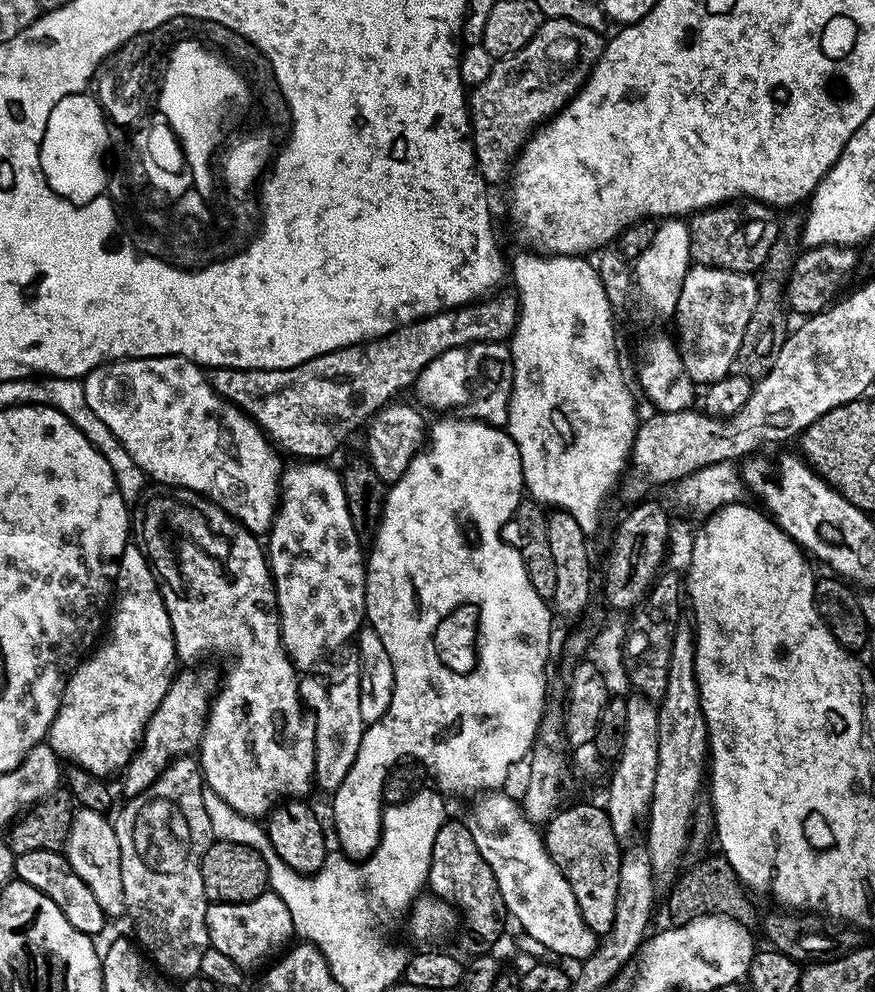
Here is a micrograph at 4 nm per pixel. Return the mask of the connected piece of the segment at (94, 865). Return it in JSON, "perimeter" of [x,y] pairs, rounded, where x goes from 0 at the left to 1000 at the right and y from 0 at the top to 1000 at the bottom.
{"perimeter":[[[93,813],[86,816],[75,852],[75,866],[85,881],[89,881],[89,885],[94,885],[98,893],[103,893],[112,913],[117,913],[120,924],[143,922],[139,901],[139,857],[135,857],[133,836],[122,822]]]}

